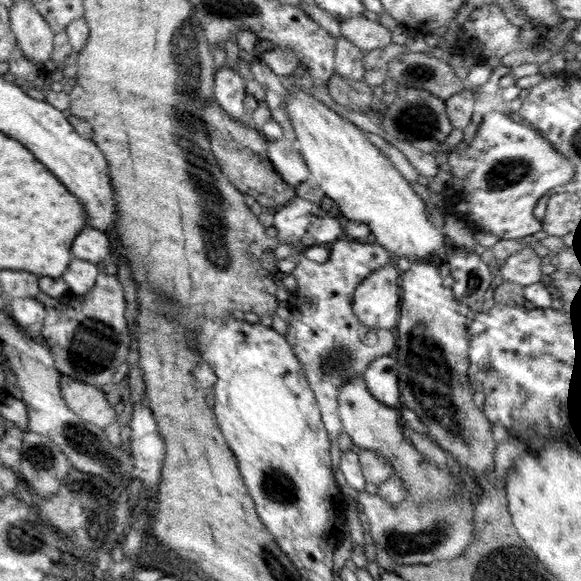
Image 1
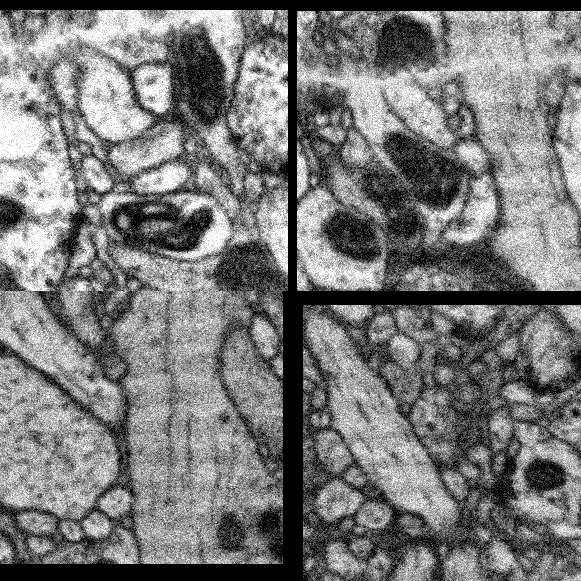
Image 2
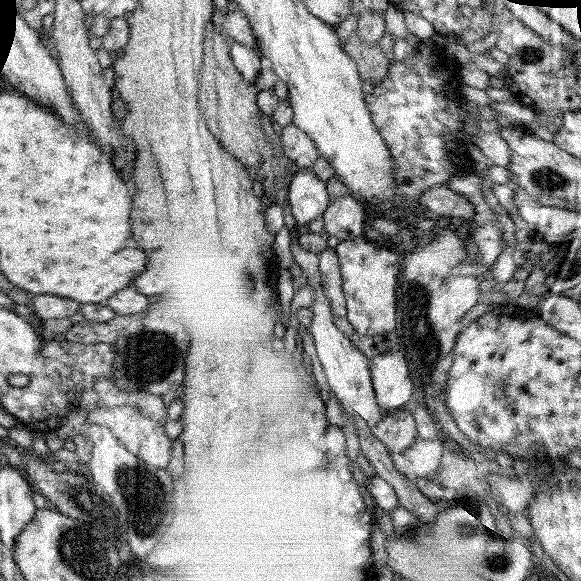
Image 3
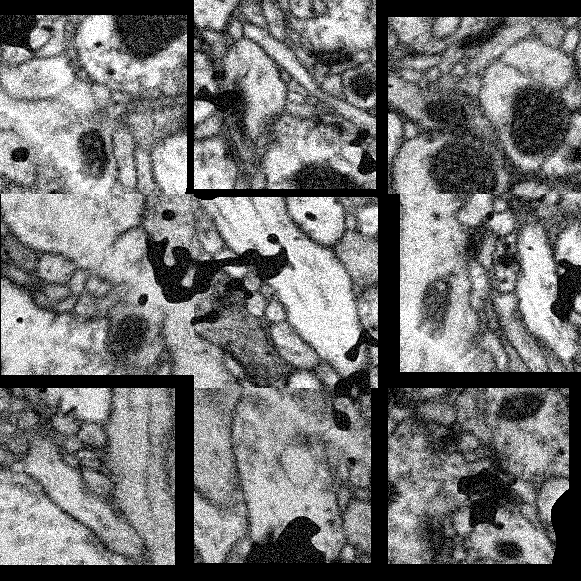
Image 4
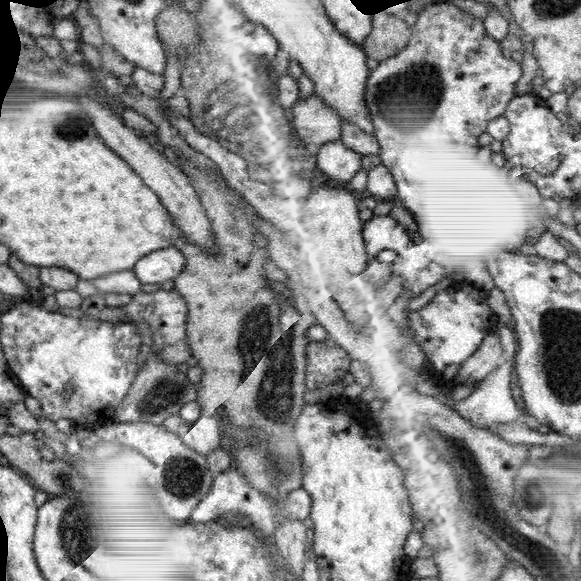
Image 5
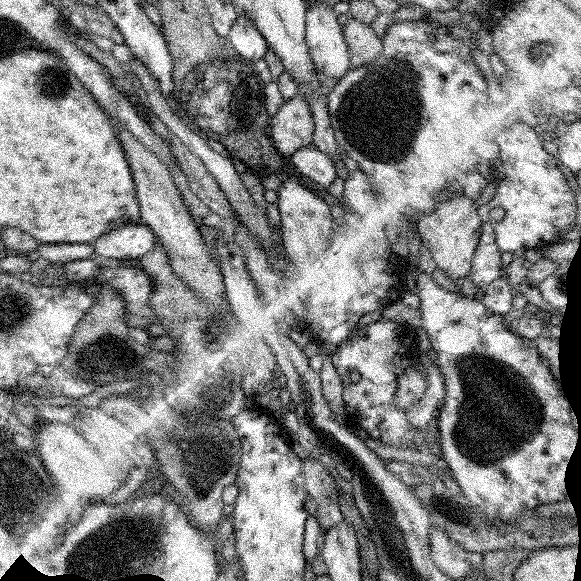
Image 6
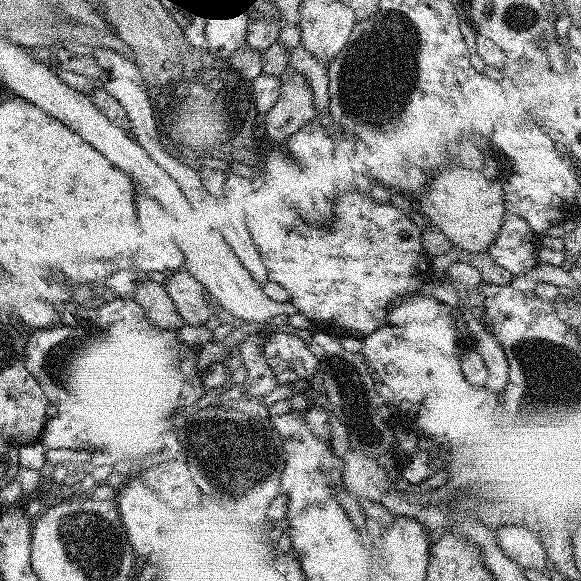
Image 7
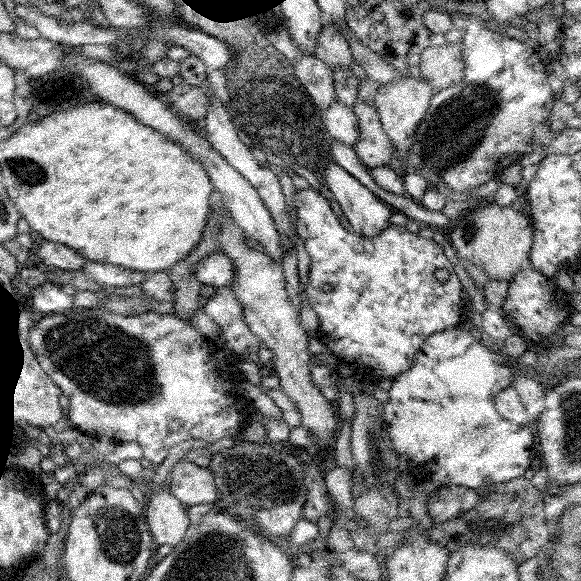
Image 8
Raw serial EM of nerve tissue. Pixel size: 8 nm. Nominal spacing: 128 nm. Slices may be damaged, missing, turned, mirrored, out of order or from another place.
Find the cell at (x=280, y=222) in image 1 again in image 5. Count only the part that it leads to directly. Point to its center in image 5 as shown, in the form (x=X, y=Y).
(x=338, y=162)

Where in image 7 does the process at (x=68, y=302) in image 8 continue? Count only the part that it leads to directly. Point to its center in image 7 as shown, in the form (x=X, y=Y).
(x=39, y=316)

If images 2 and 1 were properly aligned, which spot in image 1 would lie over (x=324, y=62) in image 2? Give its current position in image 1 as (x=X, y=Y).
(x=13, y=361)

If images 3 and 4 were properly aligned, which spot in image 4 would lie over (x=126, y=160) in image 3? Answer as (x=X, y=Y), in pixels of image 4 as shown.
(x=98, y=528)

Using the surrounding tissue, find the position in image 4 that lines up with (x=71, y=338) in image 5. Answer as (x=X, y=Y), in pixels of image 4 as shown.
(x=55, y=334)

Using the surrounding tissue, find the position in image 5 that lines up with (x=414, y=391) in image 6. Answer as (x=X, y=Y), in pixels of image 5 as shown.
(x=501, y=347)

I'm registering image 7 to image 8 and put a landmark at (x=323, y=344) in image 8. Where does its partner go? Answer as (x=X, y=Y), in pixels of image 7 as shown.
(x=287, y=310)

